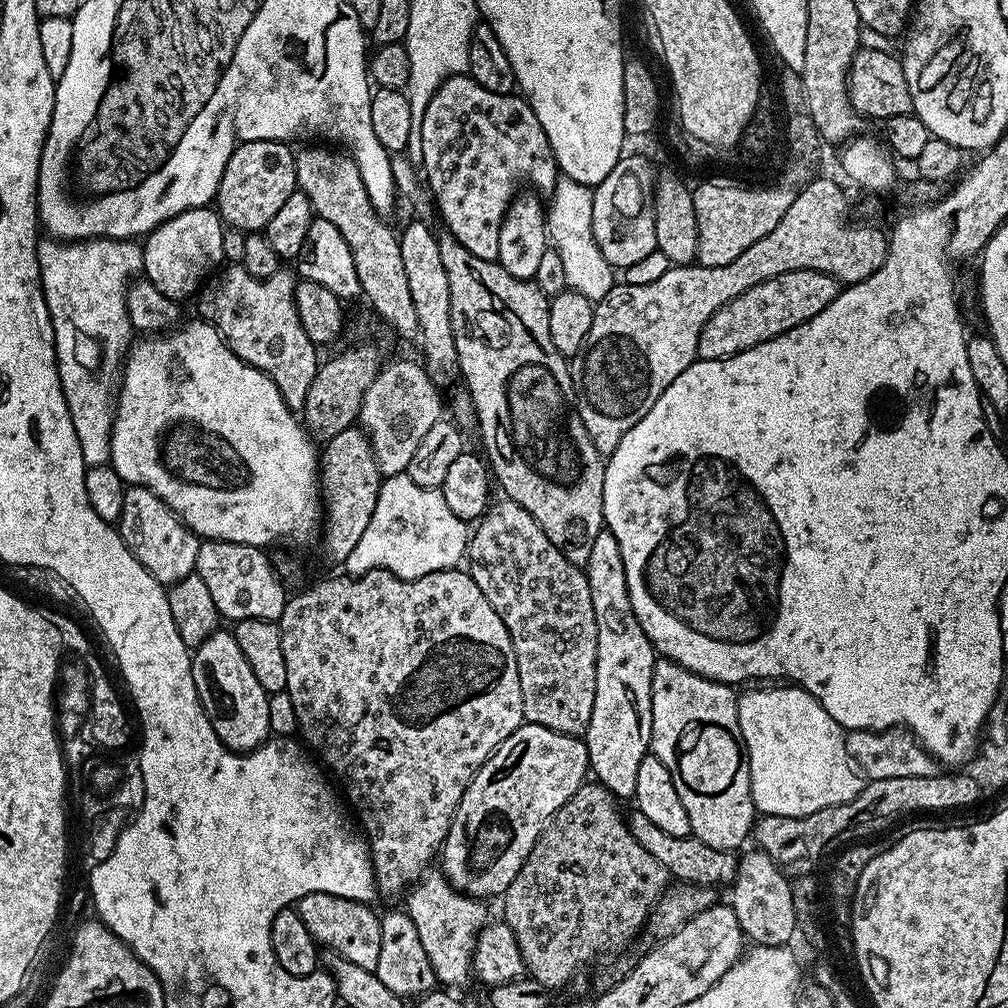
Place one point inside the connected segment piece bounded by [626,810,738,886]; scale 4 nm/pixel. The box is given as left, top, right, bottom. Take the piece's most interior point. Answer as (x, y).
(687, 859)

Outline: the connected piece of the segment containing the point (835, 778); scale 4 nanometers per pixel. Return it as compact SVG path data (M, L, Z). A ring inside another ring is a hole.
M756 686L753 692L748 692L737 699L738 722L740 723L740 739L744 742L744 750L748 754L748 765L750 766L750 782L752 783L752 800L756 804L757 813L766 816L809 816L818 810L826 810L830 806L838 806L850 802L857 796L865 786L866 780L853 764L850 754L846 750L845 729L841 728L826 710L814 699L809 692L799 686L784 686L788 688L768 688L772 686Z

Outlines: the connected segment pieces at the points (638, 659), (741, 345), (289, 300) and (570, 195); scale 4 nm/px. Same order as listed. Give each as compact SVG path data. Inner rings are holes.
M601 530L598 538L594 538L590 558L583 565L583 570L590 586L590 602L594 602L594 622L598 626L594 710L590 710L588 729L582 737L588 748L588 767L591 775L604 788L611 790L613 796L632 798L638 786L638 766L642 766L642 758L650 755L652 746L652 675L658 653L652 646L652 640L646 638L646 630L642 630L630 606L626 566L622 566L622 550L618 550L618 538L614 538L612 532Z
M809 268L778 274L778 278L758 282L758 286L750 286L746 294L738 294L723 304L710 322L702 326L702 334L698 334L697 357L702 360L725 360L770 338L778 338L778 334L786 334L786 330L802 326L802 322L814 318L814 314L822 314L822 310L834 302L837 291L838 282L833 276Z
M229 263L219 270L212 272L198 292L200 300L199 319L214 325L220 333L224 343L242 362L262 370L278 386L286 406L293 410L303 409L306 402L306 394L310 391L310 382L314 382L314 374L318 367L316 360L317 345L310 342L306 330L302 328L302 318L298 316L298 310L294 302L296 293L297 277L291 276L287 270L275 272L265 280L254 278L239 263Z
M567 178L557 179L556 188L550 194L552 201L546 204L546 223L548 226L548 238L551 247L556 249L558 258L562 258L562 271L566 274L566 282L571 291L582 294L587 300L599 302L606 298L608 291L614 287L614 269L611 264L602 258L602 250L598 250L598 242L594 238L592 223L594 222L594 202L592 201L593 189L587 188L587 183L579 180L570 180Z

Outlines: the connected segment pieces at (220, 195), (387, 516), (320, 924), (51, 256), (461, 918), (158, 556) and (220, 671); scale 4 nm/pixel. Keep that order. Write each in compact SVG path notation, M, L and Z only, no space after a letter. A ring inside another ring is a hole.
M251 140L237 144L226 162L214 201L214 208L227 227L245 234L263 230L286 203L286 198L297 191L296 152L288 148L291 147L279 140Z
M407 474L385 476L380 482L378 503L374 505L370 523L366 526L362 539L358 541L358 546L354 546L354 550L350 550L350 554L342 562L342 568L351 577L361 576L375 568L385 568L387 572L392 572L403 580L422 578L438 570L457 567L465 559L469 535L469 525L458 518L458 514L453 514L441 489L418 486L418 482L414 482Z
M307 892L298 902L302 922L306 922L306 930L310 930L317 945L324 947L325 944L329 953L346 958L346 962L354 962L354 966L362 966L362 970L375 972L378 953L382 951L382 930L380 916L372 910L369 905L360 904L357 900L321 892Z
M135 239L45 241L38 247L38 266L54 326L60 385L85 465L107 464L112 455L112 417L122 387L122 365L134 340L126 304L131 277L124 267L131 260L143 261L144 250ZM108 260L116 260L120 268Z
M432 870L420 877L406 893L408 905L406 911L410 922L414 922L414 930L418 930L418 939L426 950L426 958L430 958L430 966L434 966L434 974L441 985L464 984L468 976L473 975L472 951L476 948L476 937L489 923L488 908L483 899L468 896L460 892L439 871Z
M137 484L125 487L118 531L130 554L134 554L160 584L171 586L195 573L201 537L191 532L184 525L184 519L150 489Z
M218 630L210 634L210 638L202 641L191 653L192 677L204 713L210 718L210 726L214 726L214 734L218 734L220 741L233 752L247 754L269 739L271 728L267 704L270 693L262 690L258 678L254 678L254 670L250 670L250 662L246 662L246 654L242 654L235 635L231 631L224 631Z

